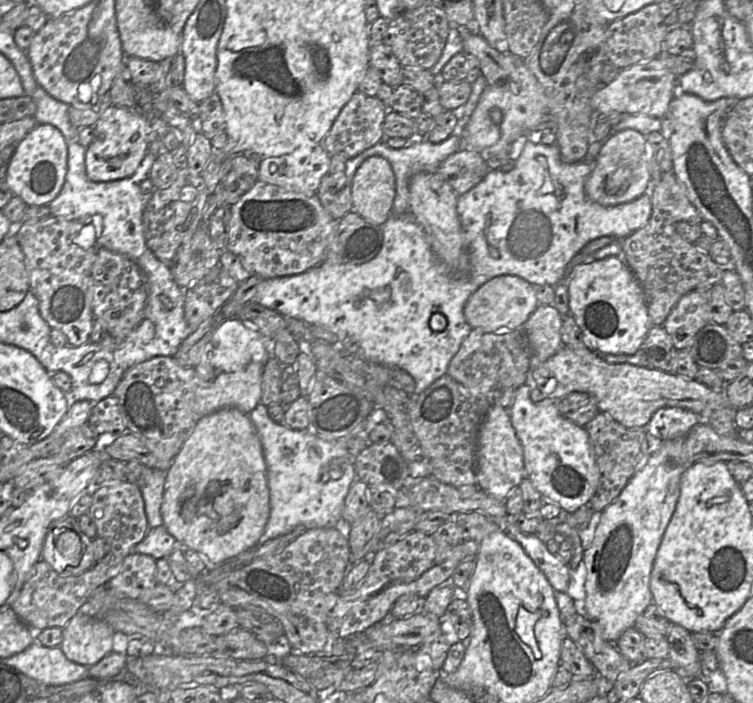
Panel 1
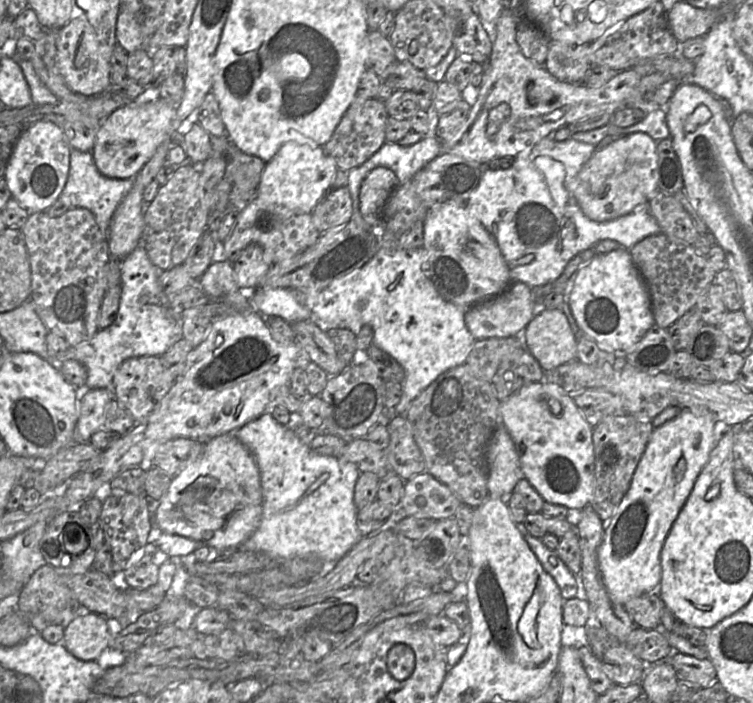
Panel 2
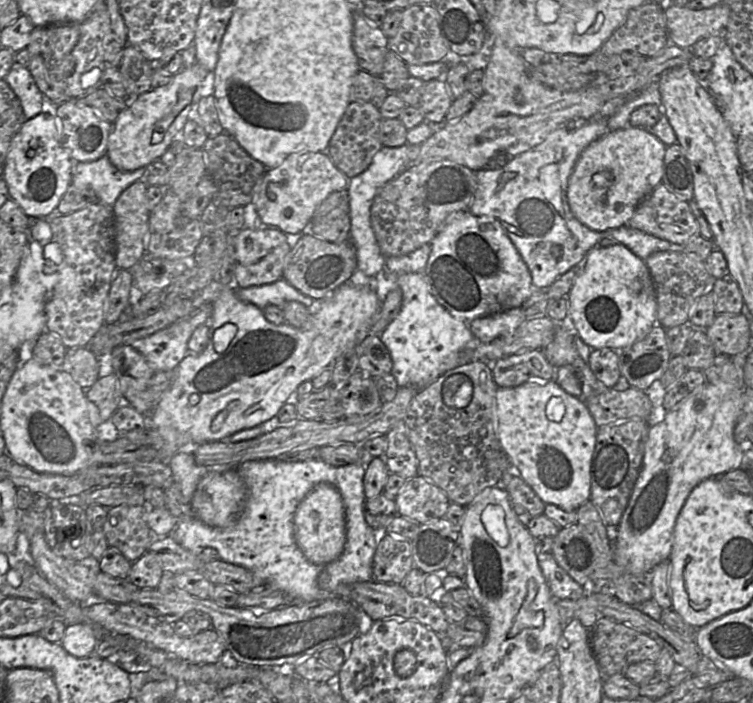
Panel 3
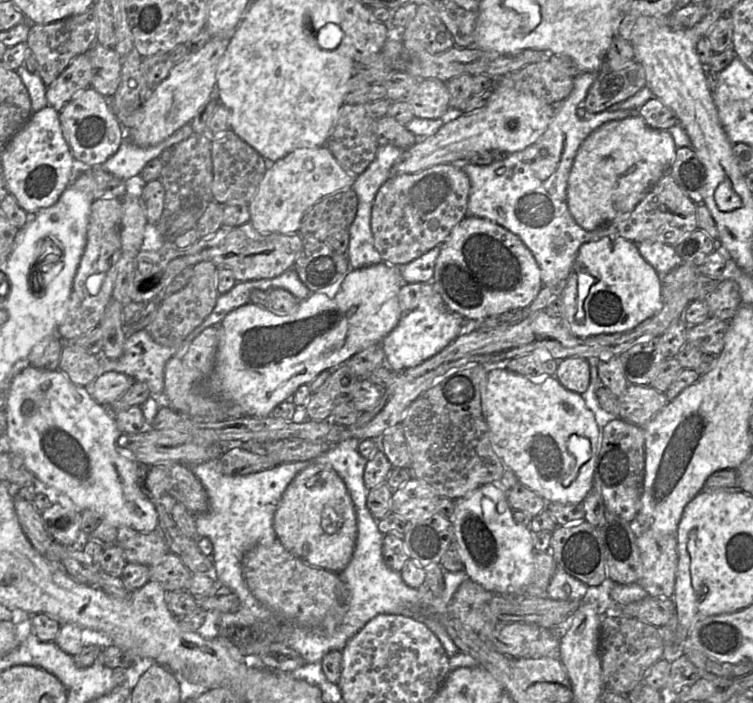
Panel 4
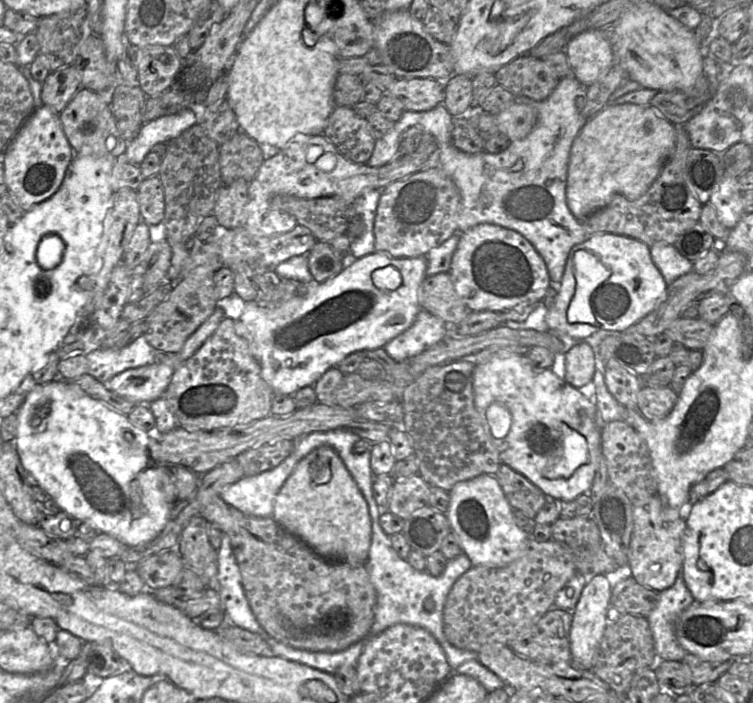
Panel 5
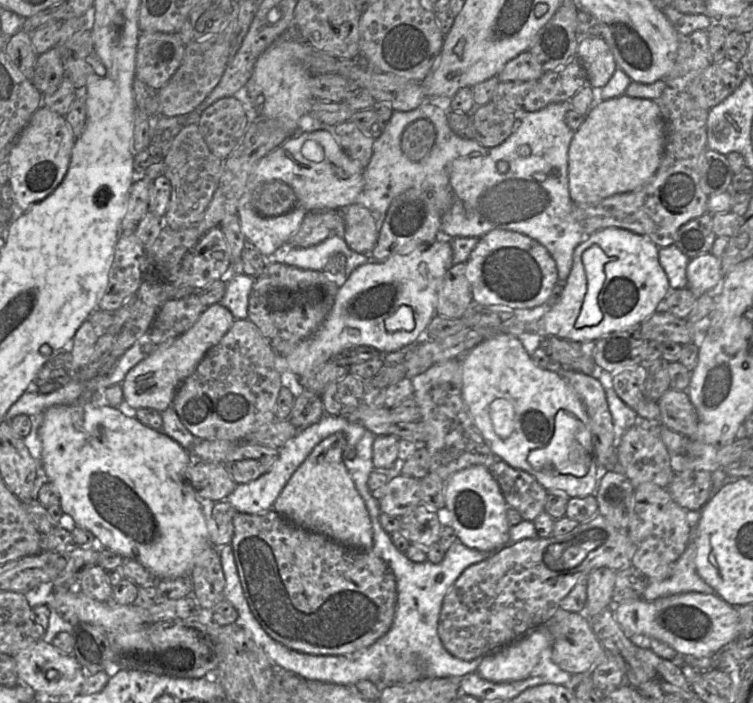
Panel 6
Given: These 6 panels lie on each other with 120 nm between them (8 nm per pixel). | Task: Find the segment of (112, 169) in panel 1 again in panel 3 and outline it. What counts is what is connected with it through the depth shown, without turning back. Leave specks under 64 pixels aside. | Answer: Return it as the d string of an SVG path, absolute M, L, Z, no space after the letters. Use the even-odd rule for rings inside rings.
M195 63L177 72L169 84L152 88L137 97L128 97L131 98L129 104L112 124L108 138L106 155L110 162L119 170L134 171L159 160L194 113L208 73Z

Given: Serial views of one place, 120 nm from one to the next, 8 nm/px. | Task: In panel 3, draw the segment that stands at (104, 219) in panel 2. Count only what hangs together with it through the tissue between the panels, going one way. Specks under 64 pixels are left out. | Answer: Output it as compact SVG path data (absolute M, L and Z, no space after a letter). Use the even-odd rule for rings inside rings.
M107 155L90 162L77 162L72 177L71 184L79 189L92 189L99 203L103 203L112 208L120 194L135 181L145 179L145 167L138 168L134 171L122 171L115 167Z

